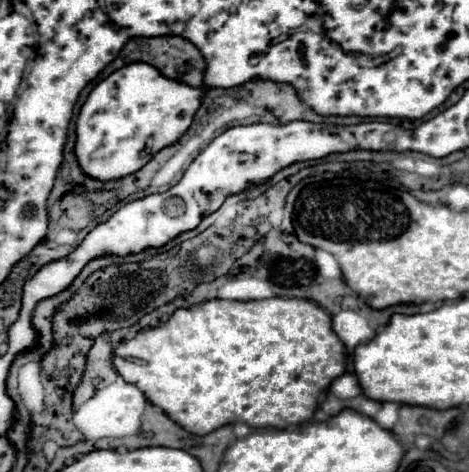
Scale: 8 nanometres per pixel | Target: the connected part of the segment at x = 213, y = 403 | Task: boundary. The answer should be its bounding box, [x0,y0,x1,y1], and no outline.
[115,298,347,434]

